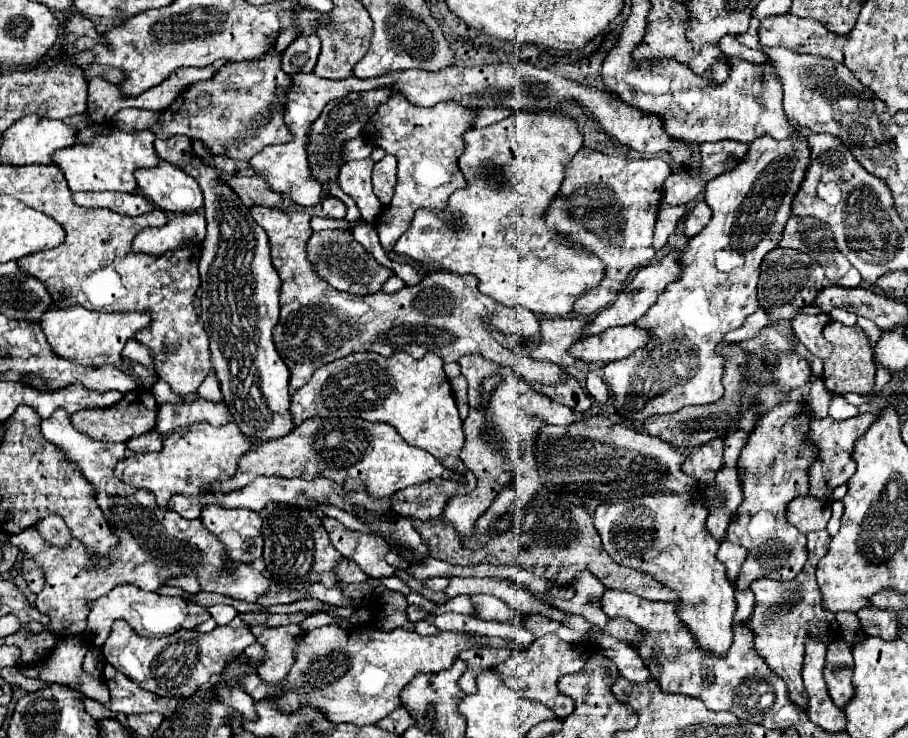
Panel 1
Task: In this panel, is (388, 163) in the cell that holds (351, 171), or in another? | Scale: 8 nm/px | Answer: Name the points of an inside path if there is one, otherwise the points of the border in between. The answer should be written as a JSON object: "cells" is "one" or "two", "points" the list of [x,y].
{"cells":"two","points":[[375,163],[375,166],[373,167],[371,181],[374,194],[376,194],[376,196],[378,197],[380,204],[383,204],[383,207]]}

